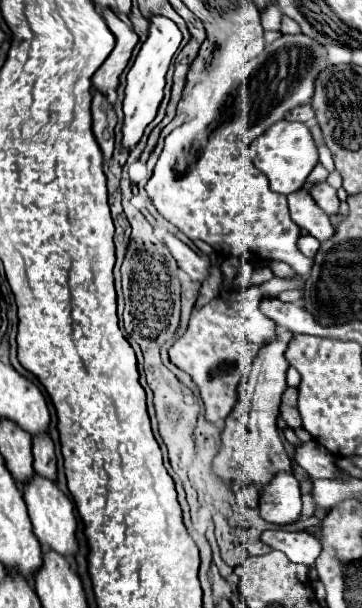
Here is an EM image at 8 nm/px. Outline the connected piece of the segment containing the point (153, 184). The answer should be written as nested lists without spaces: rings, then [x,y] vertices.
[[[284,34],[272,44],[266,44],[266,48],[246,66],[222,78],[214,88],[210,106],[194,120],[172,130],[166,136],[164,150],[156,162],[152,178],[146,184],[146,192],[154,208],[190,240],[204,240],[214,248],[222,248],[218,250],[220,254],[282,260],[294,266],[300,276],[308,276],[314,260],[306,258],[296,246],[300,228],[290,218],[286,196],[270,190],[268,178],[252,164],[252,160],[246,156],[246,150],[252,140],[264,134],[272,124],[284,120],[290,110],[312,102],[316,76],[324,68],[328,68],[326,46],[306,34]]]

